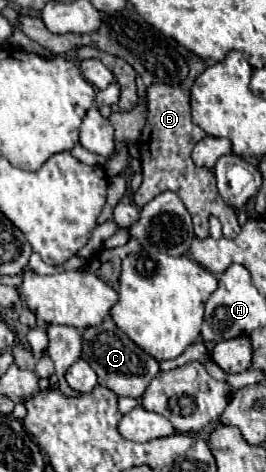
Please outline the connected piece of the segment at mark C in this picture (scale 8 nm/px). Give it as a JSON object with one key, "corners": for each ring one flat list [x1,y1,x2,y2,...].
{"corners":[[105,318,103,324,95,328,83,330,83,360,95,370,99,384,111,388,119,396,129,396,139,400,149,386,149,380,161,372,159,362,143,352,135,342,129,340,125,332,121,332,111,318]]}

